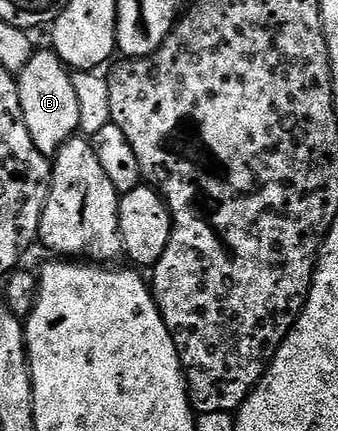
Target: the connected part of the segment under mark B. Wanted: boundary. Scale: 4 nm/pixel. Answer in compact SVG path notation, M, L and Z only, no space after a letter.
M36 49L32 53L29 64L25 64L25 68L18 71L17 81L21 112L25 116L25 128L29 128L29 136L33 136L33 144L37 144L37 152L54 156L69 139L80 133L81 104L77 100L77 88L72 71L55 55L54 49L46 49Z

